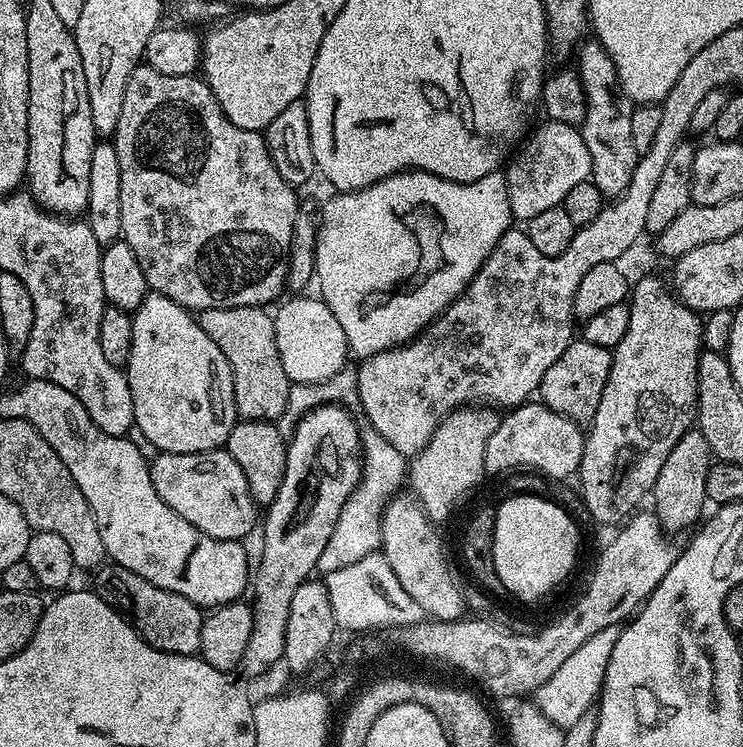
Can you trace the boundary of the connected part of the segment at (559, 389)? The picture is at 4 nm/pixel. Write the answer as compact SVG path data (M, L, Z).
M583 338L573 339L562 358L546 370L538 389L539 399L550 410L562 414L575 424L588 426L596 419L598 402L602 402L602 390L610 374L612 352L602 346L594 346Z

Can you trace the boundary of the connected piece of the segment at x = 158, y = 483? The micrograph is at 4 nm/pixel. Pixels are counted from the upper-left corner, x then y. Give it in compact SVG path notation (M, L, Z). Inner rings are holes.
M226 450L194 454L160 452L151 457L150 478L158 498L174 514L182 514L207 539L243 541L258 524L258 505L248 489L246 474L242 474L242 466Z

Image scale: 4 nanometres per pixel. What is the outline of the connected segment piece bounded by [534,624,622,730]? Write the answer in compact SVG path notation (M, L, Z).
M620 624L606 626L606 630L598 630L598 634L594 634L586 642L582 642L582 646L578 646L578 650L574 650L574 654L570 654L570 658L566 658L566 662L562 662L562 666L558 666L558 670L554 670L554 674L550 674L547 682L539 688L544 692L544 696L535 693L535 703L538 704L544 700L542 708L548 708L548 712L552 712L552 716L556 716L556 722L560 720L557 727L561 730L574 726L572 720L578 722L576 716L582 718L582 714L589 711L584 704L592 708L597 703L604 687L606 666L610 662L614 642L618 642L621 631Z

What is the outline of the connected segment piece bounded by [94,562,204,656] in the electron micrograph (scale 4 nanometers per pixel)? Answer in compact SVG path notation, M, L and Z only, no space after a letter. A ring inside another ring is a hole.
M105 563L95 573L95 576L94 591L96 595L101 596L110 607L127 617L146 644L179 656L199 653L200 645L196 643L196 632L202 634L204 616L196 620L198 612L192 612L192 607L197 604L193 600L184 604L182 594L154 586L150 582L146 582L146 578L126 570L120 564Z

